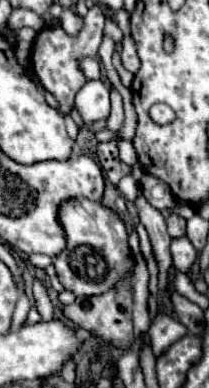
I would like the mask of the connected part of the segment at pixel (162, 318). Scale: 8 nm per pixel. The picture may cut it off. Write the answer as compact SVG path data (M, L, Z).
M158 312L152 326L148 328L148 336L150 336L150 346L154 356L162 356L176 340L180 340L182 336L186 336L188 330L186 326L174 320L172 316L168 316L166 312Z

